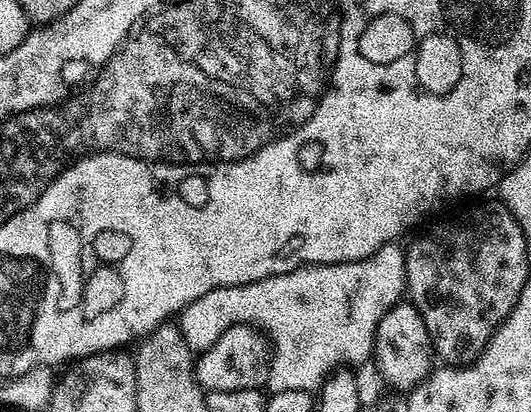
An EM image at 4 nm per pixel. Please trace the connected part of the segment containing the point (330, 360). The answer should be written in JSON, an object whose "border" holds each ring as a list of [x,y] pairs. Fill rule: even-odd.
{"border":[[[388,243],[387,245],[383,245],[383,249],[371,253],[371,257],[363,257],[359,261],[347,261],[346,263],[308,263],[307,266],[295,269],[291,273],[268,275],[265,279],[260,279],[247,285],[235,285],[234,287],[215,289],[211,293],[203,293],[203,297],[199,297],[199,301],[191,301],[191,305],[187,305],[180,311],[179,326],[185,338],[186,345],[194,353],[211,349],[211,345],[215,345],[215,341],[219,341],[219,337],[223,333],[227,333],[227,329],[231,329],[235,325],[256,327],[258,331],[264,333],[270,340],[277,339],[277,347],[275,343],[275,354],[269,360],[268,386],[271,385],[274,392],[281,390],[305,390],[313,393],[322,387],[326,379],[334,371],[344,368],[346,365],[353,365],[349,363],[365,363],[373,359],[373,338],[377,336],[377,326],[383,321],[383,317],[392,307],[402,302],[405,294],[405,251],[397,243]]]}

